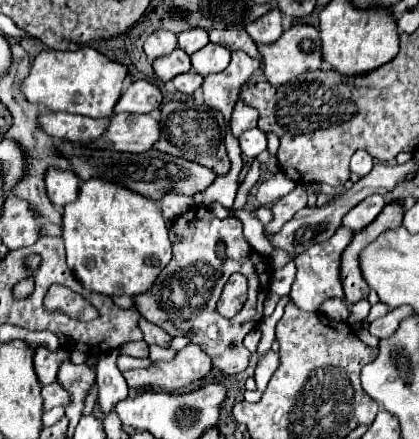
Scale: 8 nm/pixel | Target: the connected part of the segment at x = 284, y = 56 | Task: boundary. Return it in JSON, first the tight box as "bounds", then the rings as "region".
{"bounds":[258,25,322,85],"region":[[[292,25],[288,31],[282,33],[282,37],[270,45],[260,45],[258,47],[262,61],[264,61],[264,77],[272,85],[284,85],[296,75],[304,71],[316,71],[320,69],[322,57],[320,57],[320,33],[312,25]]]}

